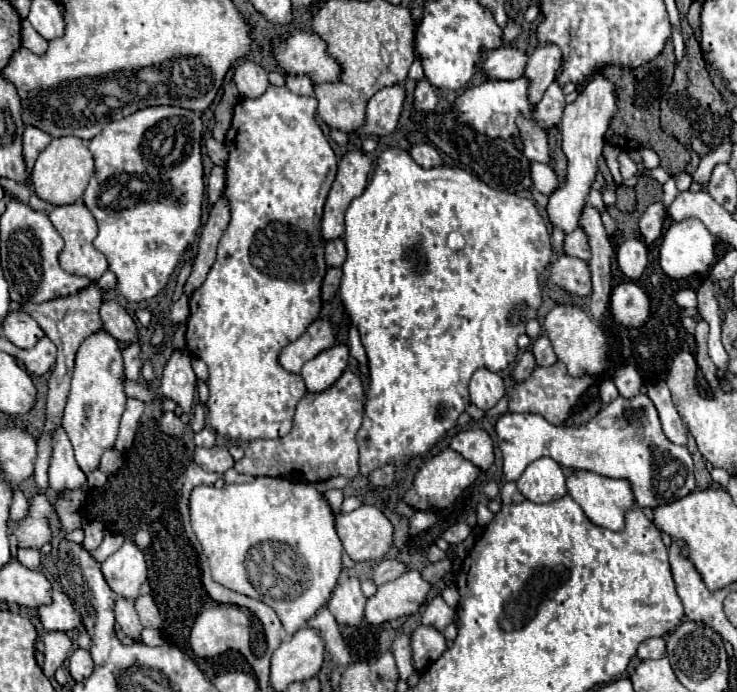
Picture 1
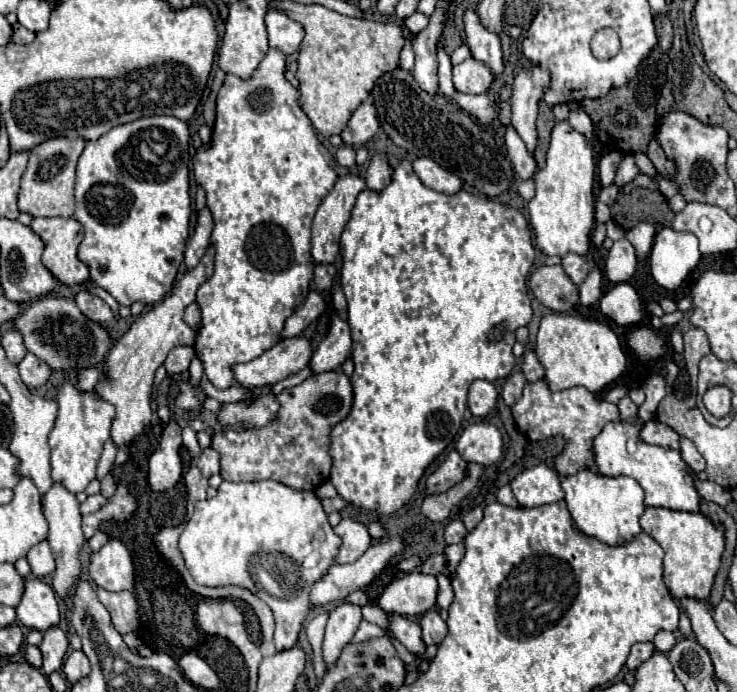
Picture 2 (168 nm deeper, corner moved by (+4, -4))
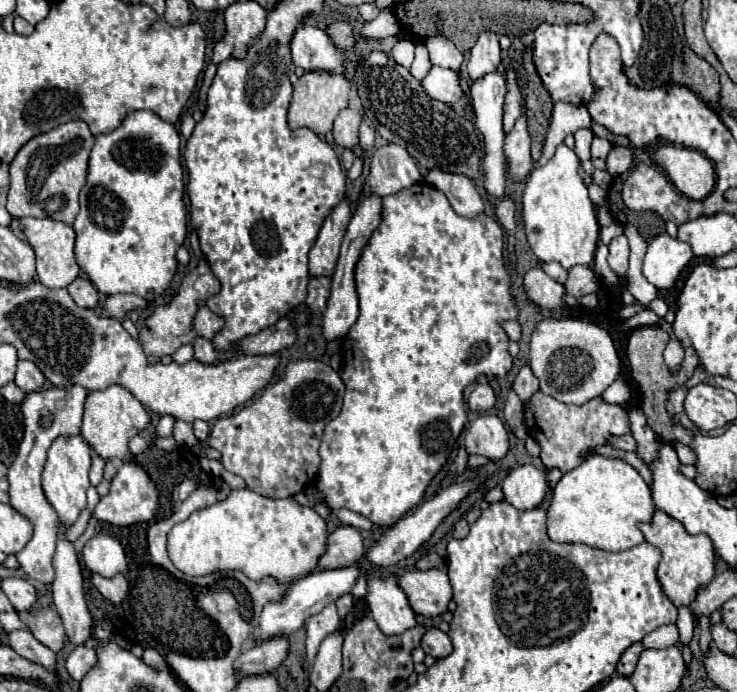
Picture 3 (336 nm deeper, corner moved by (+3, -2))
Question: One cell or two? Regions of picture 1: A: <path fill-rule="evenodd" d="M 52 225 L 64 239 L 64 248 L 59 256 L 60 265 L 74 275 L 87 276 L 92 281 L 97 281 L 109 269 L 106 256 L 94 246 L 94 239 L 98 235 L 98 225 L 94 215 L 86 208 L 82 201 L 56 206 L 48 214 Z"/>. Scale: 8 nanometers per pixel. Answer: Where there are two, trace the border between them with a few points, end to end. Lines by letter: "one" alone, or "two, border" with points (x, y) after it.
A: one

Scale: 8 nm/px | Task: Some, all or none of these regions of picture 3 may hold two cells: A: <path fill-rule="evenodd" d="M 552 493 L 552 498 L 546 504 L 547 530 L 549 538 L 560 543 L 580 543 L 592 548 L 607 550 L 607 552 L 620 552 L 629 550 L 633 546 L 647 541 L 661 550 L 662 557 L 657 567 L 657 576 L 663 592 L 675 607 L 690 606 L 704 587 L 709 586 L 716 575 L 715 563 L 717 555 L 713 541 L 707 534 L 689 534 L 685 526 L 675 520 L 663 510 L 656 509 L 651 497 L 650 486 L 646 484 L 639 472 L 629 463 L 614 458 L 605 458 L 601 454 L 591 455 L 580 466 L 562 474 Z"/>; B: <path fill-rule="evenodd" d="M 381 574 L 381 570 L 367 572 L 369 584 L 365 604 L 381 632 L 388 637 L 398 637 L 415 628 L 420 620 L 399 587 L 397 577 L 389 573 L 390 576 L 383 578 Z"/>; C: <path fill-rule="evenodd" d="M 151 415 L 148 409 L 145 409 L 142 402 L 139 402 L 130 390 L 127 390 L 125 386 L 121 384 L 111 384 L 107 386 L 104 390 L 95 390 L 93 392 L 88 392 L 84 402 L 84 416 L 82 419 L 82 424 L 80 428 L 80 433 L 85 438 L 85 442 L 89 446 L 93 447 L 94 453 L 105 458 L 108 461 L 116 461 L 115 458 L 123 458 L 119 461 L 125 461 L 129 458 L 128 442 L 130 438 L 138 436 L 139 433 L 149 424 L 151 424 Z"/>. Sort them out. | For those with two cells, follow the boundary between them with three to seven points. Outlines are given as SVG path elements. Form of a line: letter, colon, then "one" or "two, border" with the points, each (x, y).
A: two, border (655, 508), (648, 521), (641, 521), (638, 524), (638, 529), (645, 540)
B: one
C: one

